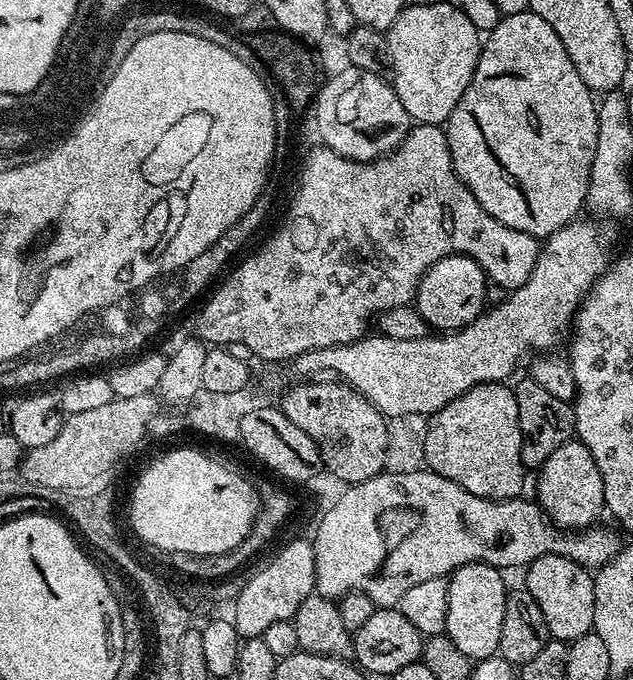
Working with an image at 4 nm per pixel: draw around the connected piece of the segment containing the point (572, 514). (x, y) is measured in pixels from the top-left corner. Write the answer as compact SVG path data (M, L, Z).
M573 438L558 446L558 450L554 450L554 454L540 465L538 475L535 499L557 528L579 530L593 527L599 521L596 519L600 512L602 516L605 511L602 474L598 474L594 454L586 450L582 441Z

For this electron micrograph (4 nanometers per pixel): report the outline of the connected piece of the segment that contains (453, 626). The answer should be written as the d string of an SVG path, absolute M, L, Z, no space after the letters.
M466 564L452 571L448 580L448 601L446 602L446 626L444 631L473 662L489 660L500 650L502 638L502 617L506 614L506 598L509 585L504 585L505 573L489 564Z

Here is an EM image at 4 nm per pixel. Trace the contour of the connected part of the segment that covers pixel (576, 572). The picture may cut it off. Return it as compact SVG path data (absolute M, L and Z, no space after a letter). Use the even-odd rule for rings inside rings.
M546 554L528 565L523 576L523 587L538 602L551 639L571 642L593 631L595 582L589 569L565 556Z

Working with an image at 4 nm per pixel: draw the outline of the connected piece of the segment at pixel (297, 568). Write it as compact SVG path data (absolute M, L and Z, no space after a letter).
M306 539L292 540L265 568L260 568L244 584L236 596L236 609L230 619L239 630L241 637L263 636L273 622L291 620L298 606L316 592L316 571L314 550Z

